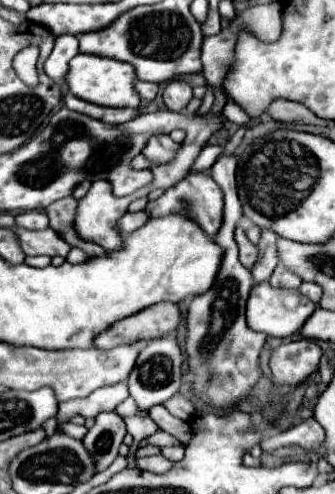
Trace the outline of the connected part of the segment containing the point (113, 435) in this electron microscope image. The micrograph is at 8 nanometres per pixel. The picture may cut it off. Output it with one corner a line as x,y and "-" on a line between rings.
100,412
94,426
84,436
84,446
92,454
98,470
108,468
118,456
118,448
126,436
126,424
116,412

